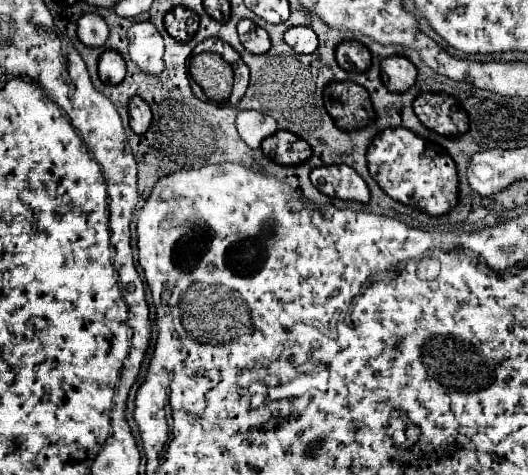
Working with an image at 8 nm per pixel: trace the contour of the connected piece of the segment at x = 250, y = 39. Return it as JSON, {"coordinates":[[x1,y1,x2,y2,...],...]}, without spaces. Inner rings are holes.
{"coordinates":[[244,19,244,21,238,23,238,35,240,35,242,45,250,53,264,55,270,49,270,37,268,37,268,33,262,27,258,27,252,21,248,21,248,19]]}

